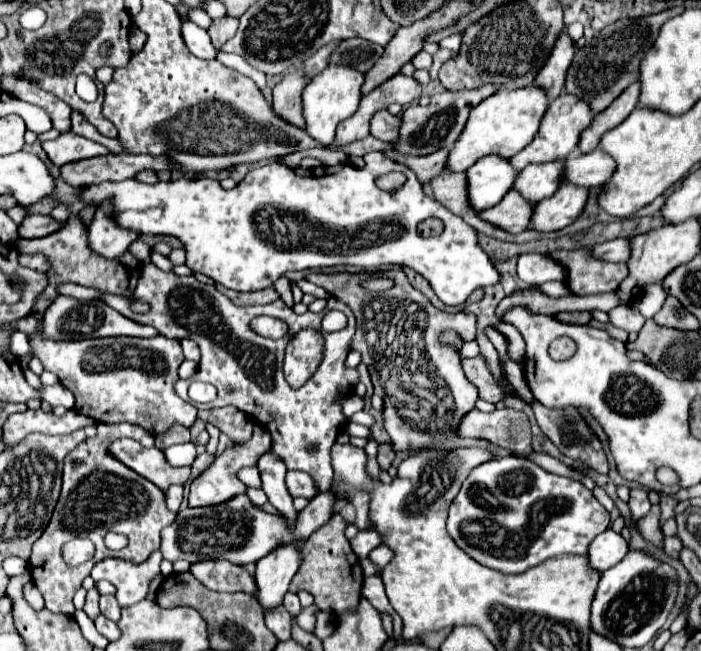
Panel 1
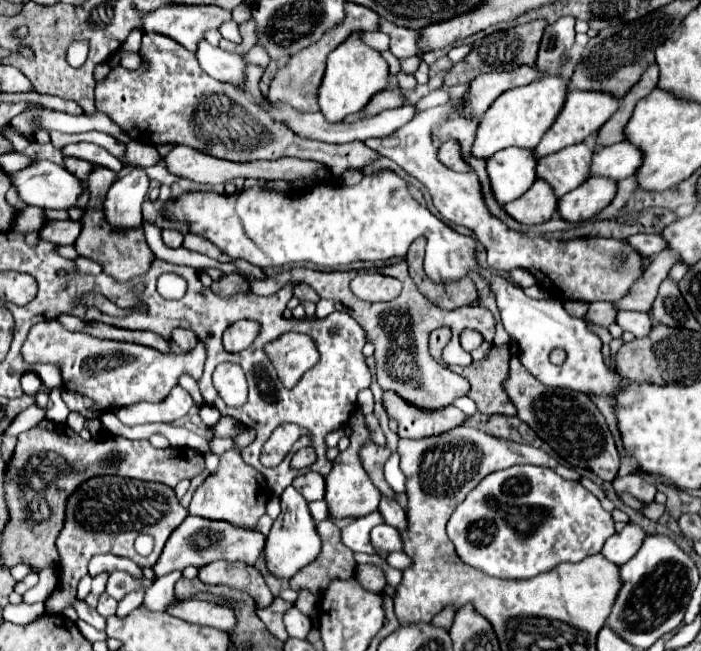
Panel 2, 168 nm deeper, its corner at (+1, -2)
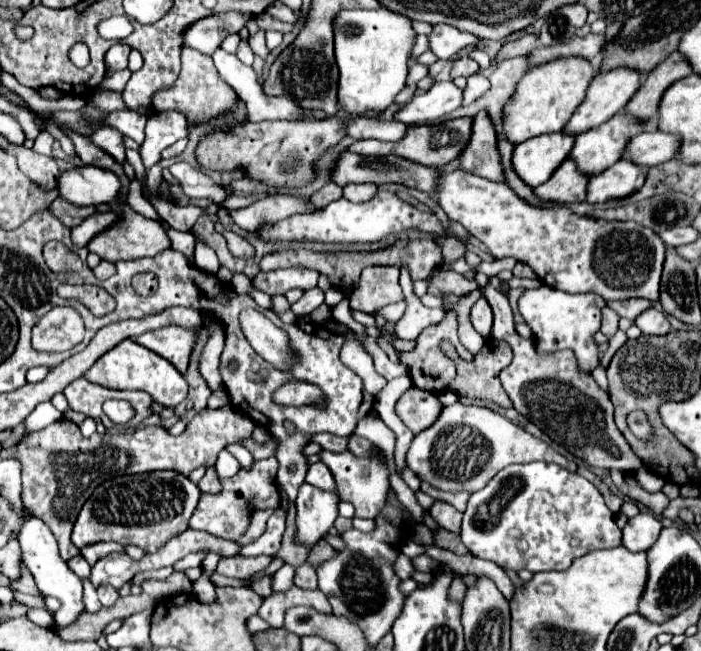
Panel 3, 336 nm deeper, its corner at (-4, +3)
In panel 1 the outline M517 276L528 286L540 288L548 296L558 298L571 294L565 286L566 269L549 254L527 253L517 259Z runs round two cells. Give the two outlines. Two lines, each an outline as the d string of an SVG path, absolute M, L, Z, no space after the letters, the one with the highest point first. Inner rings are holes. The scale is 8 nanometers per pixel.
M527 253L517 259L517 276L528 286L540 288L544 282L565 282L566 269L549 254Z
M558 281L544 282L544 284L541 284L540 290L548 294L548 296L553 296L556 298L571 294L570 290L565 286L565 282Z

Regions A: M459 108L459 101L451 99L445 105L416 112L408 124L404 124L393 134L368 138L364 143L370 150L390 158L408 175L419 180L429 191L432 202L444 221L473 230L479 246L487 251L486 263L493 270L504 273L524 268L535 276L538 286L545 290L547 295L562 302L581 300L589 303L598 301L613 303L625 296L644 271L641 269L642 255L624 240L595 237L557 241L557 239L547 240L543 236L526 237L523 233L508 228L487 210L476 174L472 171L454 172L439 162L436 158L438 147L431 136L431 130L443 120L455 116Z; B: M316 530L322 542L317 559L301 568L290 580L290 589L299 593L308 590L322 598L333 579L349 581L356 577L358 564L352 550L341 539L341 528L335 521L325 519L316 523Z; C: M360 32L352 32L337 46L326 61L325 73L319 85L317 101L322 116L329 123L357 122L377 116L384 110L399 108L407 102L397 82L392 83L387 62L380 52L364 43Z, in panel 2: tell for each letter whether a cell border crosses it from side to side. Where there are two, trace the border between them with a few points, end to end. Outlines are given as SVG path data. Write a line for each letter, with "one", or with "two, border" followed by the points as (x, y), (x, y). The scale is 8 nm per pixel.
A: one
B: one
C: two, border (391, 82), (386, 88), (375, 93), (362, 108), (350, 113), (344, 120)

